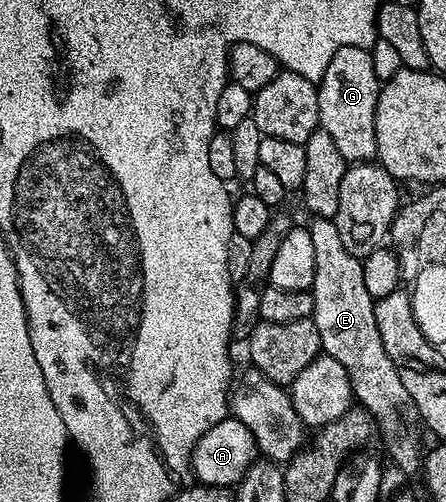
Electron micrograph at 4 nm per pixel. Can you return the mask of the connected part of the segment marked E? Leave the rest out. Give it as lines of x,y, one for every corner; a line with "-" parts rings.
331,218
312,219
307,229
311,244
315,247
315,272
313,273
313,316
316,328
319,330
319,339
322,341
321,349
343,368
347,368
347,376
353,381
353,397
366,410
368,417
375,423
379,431
379,438
385,441
385,450
389,458
405,474
413,474
422,469
423,449
417,443
417,430
409,422
418,421
417,410
413,407
411,396
407,388
403,388
403,380
399,380
397,363
392,356
383,348
383,336
379,336
379,324
375,324
375,298
370,294
369,286
363,284
362,259
351,256
347,248
343,248
343,240
339,237
339,228

